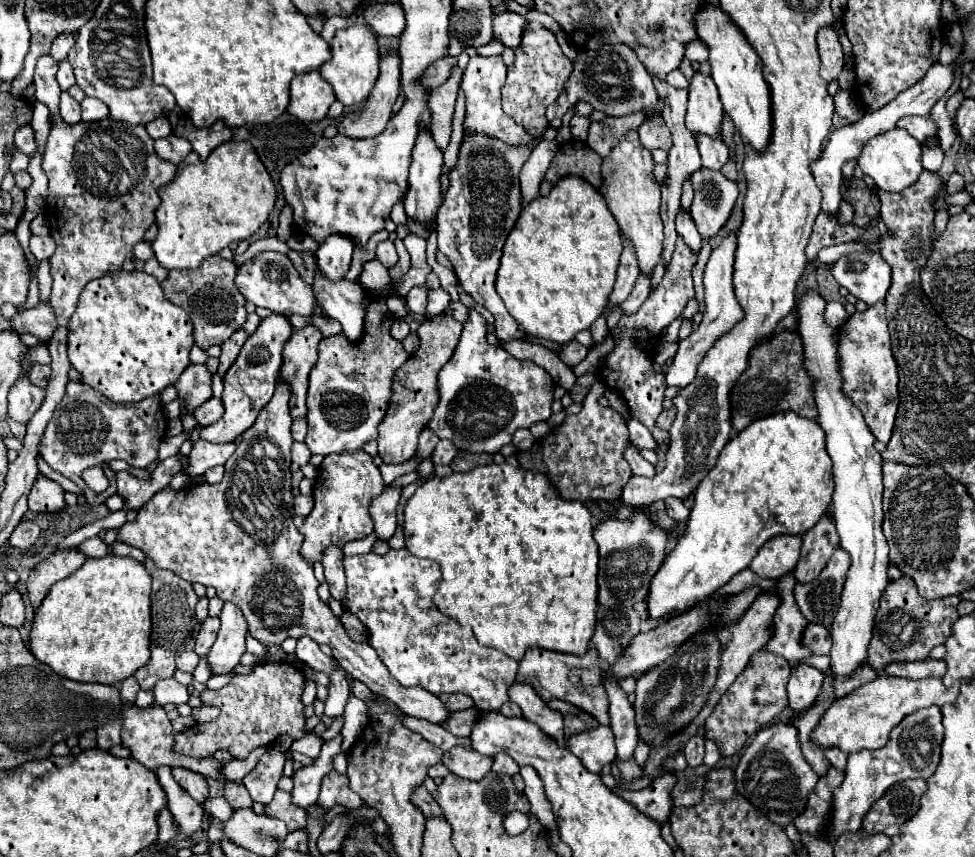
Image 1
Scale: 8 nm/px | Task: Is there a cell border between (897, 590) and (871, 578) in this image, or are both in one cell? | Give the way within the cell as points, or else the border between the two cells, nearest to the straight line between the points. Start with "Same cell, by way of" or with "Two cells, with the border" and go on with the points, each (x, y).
Two cells, with the border (865, 663), (868, 645), (873, 637), (873, 626), (876, 613), (879, 609), (880, 597), (882, 596), (884, 589), (888, 586), (889, 580)

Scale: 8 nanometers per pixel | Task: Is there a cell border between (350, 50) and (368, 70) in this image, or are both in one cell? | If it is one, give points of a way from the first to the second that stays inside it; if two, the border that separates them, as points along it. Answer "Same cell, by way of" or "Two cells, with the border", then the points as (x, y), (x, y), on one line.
Same cell, by way of (353, 64)

